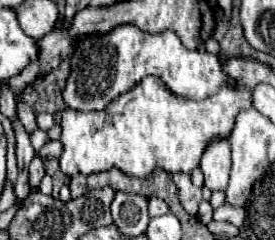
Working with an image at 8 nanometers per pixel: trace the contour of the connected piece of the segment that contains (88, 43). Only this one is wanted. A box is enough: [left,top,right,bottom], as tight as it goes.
[63,25,229,111]

